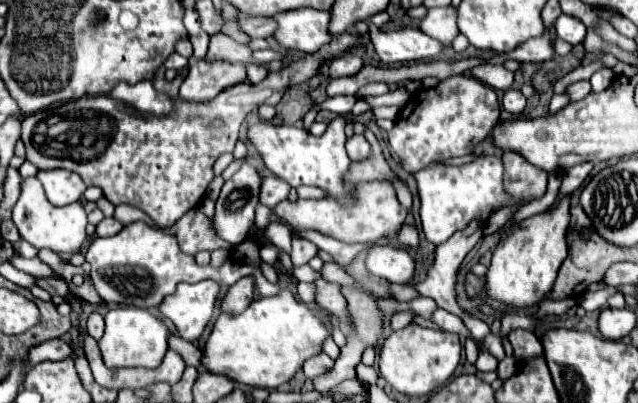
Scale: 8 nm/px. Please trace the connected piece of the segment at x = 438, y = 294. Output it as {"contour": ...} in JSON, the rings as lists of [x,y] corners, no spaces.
{"contour":[[[476,218],[476,220],[472,220],[464,230],[458,230],[456,234],[452,234],[452,238],[450,238],[448,242],[440,244],[440,246],[436,248],[436,260],[434,260],[434,264],[432,264],[432,268],[430,268],[430,272],[428,272],[428,276],[426,276],[426,280],[420,282],[420,284],[416,286],[416,290],[418,290],[422,296],[430,296],[430,298],[434,298],[436,304],[438,304],[440,308],[444,308],[444,310],[448,310],[448,312],[460,316],[460,318],[464,320],[466,328],[470,330],[470,334],[474,336],[474,340],[482,340],[482,338],[490,332],[490,328],[488,328],[486,322],[468,316],[468,314],[456,304],[454,284],[456,284],[456,272],[458,272],[462,260],[466,258],[466,254],[474,248],[474,244],[476,244],[480,238],[482,238],[482,220]]]}

